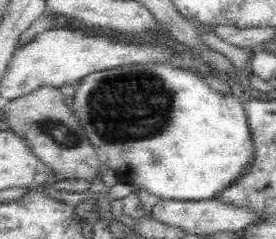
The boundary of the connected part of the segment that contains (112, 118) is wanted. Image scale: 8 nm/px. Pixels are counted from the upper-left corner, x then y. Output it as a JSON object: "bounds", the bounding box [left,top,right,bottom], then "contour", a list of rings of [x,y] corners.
{"bounds":[70,61,256,200],"contour":[[[148,61],[90,73],[75,89],[70,99],[72,108],[94,145],[102,168],[132,172],[135,190],[146,189],[162,200],[210,200],[240,181],[254,165],[256,148],[243,102],[232,94],[214,91],[196,73]]]}

